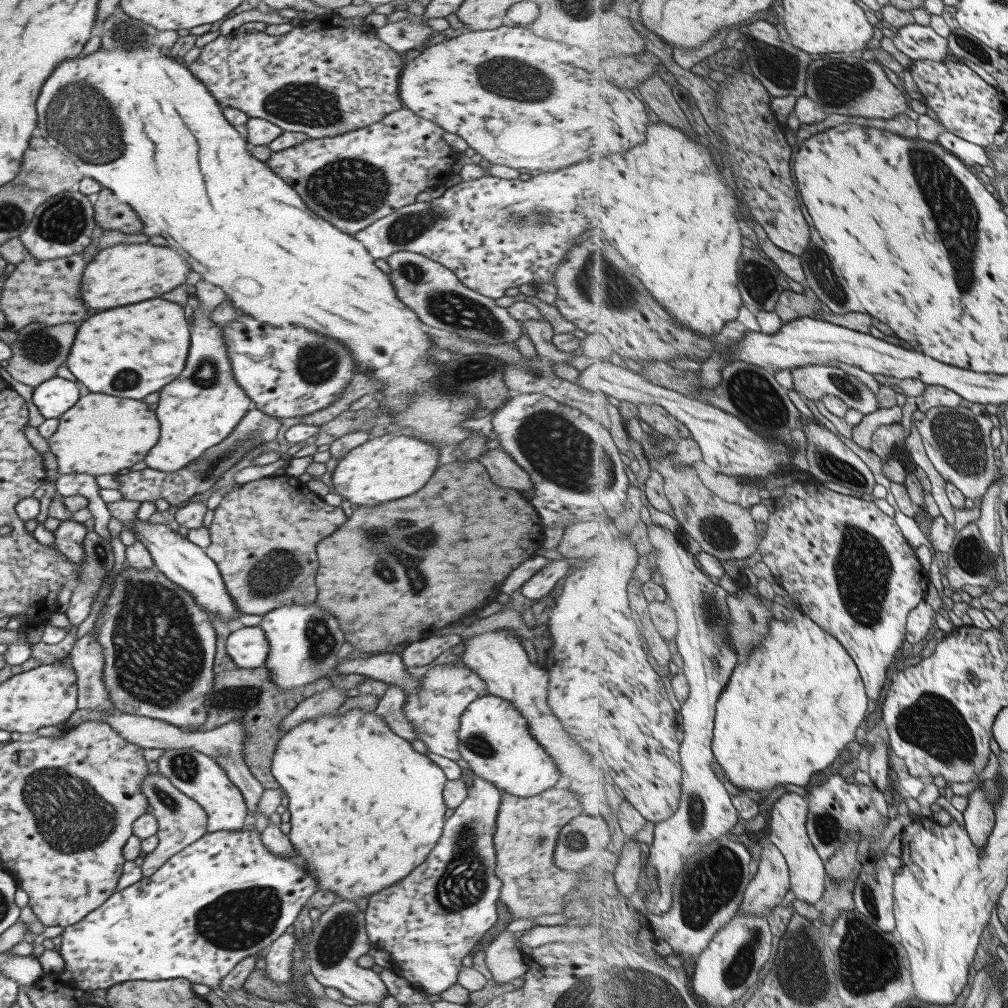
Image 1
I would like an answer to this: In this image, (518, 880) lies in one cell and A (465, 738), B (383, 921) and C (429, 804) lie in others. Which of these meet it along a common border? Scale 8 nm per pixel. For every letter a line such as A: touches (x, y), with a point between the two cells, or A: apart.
A: touches (531, 795)
B: touches (493, 847)
C: apart

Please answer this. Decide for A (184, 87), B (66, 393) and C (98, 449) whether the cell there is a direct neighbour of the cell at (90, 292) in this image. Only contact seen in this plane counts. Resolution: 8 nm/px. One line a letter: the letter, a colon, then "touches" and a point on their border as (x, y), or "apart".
A: touches (181, 260)
B: apart
C: apart

